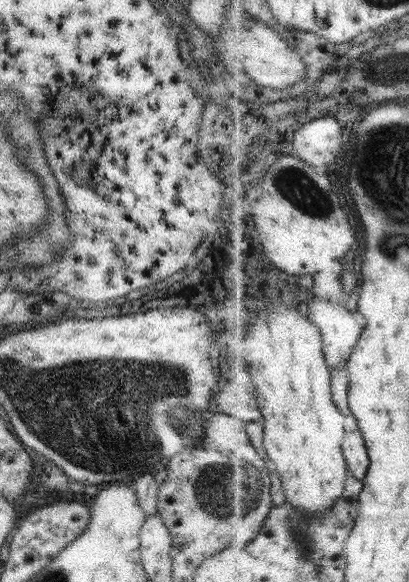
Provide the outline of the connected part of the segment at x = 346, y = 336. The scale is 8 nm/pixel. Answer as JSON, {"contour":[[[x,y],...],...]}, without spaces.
{"contour":[[[317,297],[309,304],[308,315],[324,332],[325,352],[329,368],[345,366],[346,360],[351,358],[361,336],[365,324],[357,322],[357,316],[347,305],[340,305],[333,301]]]}

